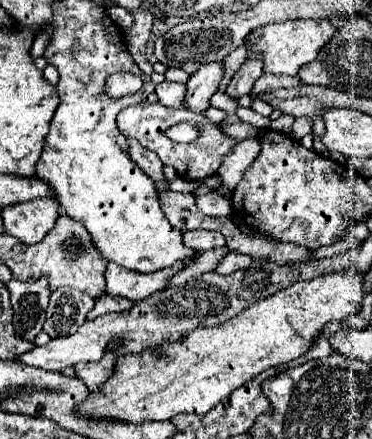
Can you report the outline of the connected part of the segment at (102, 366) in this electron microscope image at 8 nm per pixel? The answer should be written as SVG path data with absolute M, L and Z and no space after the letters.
M109 348L109 350L105 350L105 356L99 362L79 362L75 366L77 368L77 376L87 384L87 388L91 392L99 394L101 386L113 374L119 354L121 354L121 348Z

